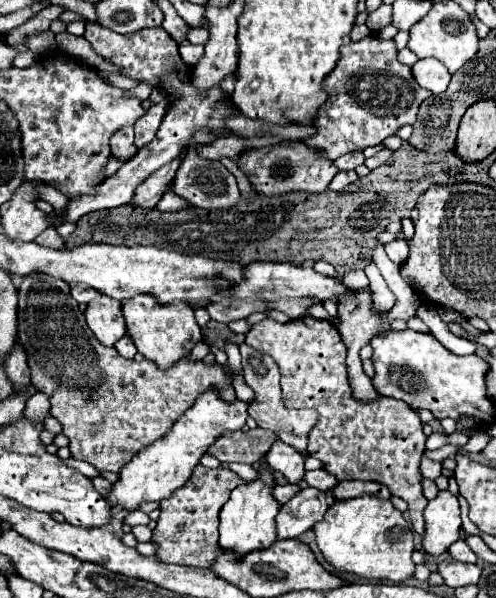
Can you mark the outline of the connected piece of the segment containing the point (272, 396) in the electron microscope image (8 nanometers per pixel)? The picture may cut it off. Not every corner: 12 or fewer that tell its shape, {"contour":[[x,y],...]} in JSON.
{"contour":[[241,344],[249,416],[307,456],[317,414],[281,400],[279,366]]}

